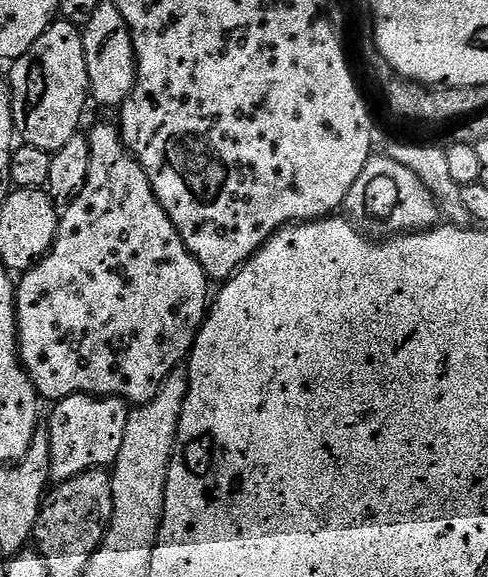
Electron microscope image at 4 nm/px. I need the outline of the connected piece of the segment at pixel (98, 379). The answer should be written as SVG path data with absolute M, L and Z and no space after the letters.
M101 123L87 131L87 138L91 145L91 169L87 169L87 185L83 185L83 193L79 193L79 197L75 197L64 208L57 225L53 248L30 271L24 272L17 283L17 336L21 346L21 362L25 364L25 371L42 400L56 401L69 395L114 395L130 405L140 405L152 401L165 383L165 378L174 374L180 368L177 367L180 363L182 366L188 360L211 303L211 280L196 257L187 249L183 237L179 237L163 205L159 205L147 173L122 143L120 130L114 124L112 127L109 123Z

